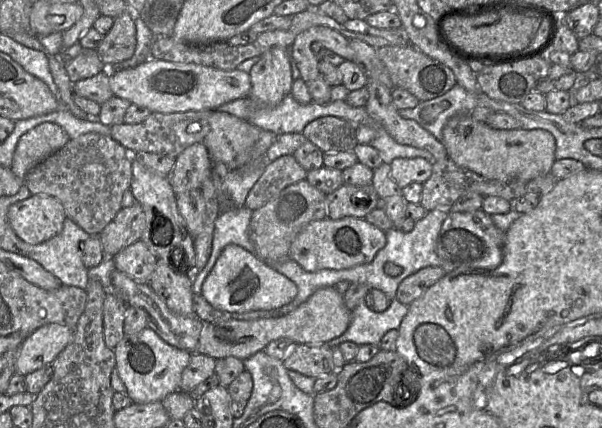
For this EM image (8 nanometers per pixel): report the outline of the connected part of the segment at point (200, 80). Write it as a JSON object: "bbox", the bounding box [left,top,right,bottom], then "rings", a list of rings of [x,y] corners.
{"bbox":[109,59,251,113],"rings":[[[148,59],[136,67],[114,71],[109,76],[109,84],[116,97],[160,113],[217,110],[223,104],[248,97],[251,90],[249,73],[238,69],[225,71],[194,63],[157,59]]]}

